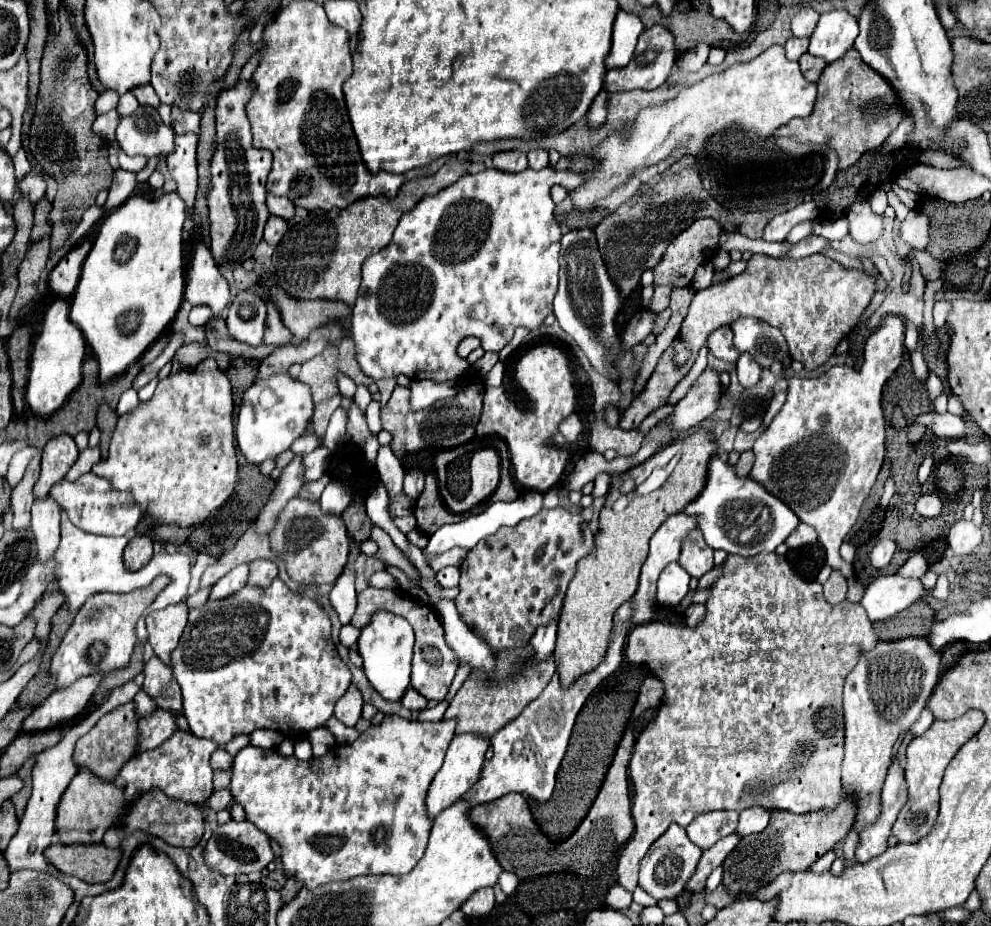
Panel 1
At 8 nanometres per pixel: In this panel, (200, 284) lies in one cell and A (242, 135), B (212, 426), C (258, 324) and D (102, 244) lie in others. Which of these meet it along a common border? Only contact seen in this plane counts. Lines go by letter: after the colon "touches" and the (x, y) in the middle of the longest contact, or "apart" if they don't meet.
A: touches (212, 257)
B: apart
C: touches (231, 301)
D: touches (185, 283)

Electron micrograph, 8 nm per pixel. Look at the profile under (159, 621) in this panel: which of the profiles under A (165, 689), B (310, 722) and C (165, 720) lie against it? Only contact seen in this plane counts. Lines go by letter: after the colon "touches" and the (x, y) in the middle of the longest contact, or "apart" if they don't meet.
A: touches (162, 660)
B: touches (179, 637)
C: apart

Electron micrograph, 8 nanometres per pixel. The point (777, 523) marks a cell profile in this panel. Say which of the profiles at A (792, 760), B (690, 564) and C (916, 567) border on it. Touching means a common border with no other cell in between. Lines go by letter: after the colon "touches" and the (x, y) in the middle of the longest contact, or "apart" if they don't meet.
A: touches (751, 556)
B: touches (704, 539)
C: apart

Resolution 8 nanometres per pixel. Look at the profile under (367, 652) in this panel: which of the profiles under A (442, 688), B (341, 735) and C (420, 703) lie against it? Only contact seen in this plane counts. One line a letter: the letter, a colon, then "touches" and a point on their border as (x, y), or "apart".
A: touches (411, 628)
B: apart
C: touches (404, 693)

